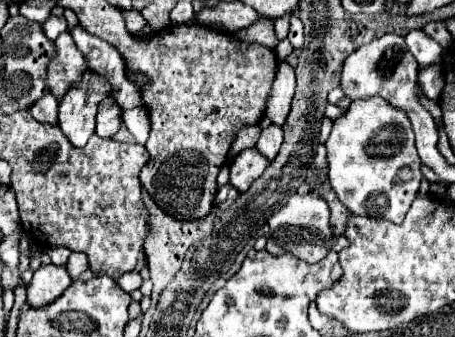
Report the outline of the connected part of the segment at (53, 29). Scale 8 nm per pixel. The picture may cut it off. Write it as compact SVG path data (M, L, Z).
M50 16L50 18L44 22L42 30L44 30L46 38L50 38L50 40L54 42L58 34L62 34L62 32L66 32L66 30L68 30L66 18L64 18L64 16Z

